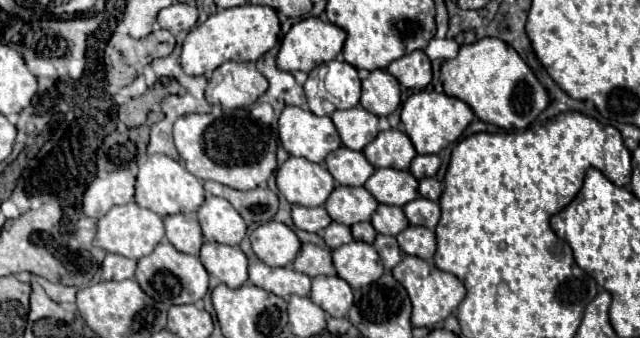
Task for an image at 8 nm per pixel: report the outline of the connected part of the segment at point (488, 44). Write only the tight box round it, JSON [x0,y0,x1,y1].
[441,37,549,129]

